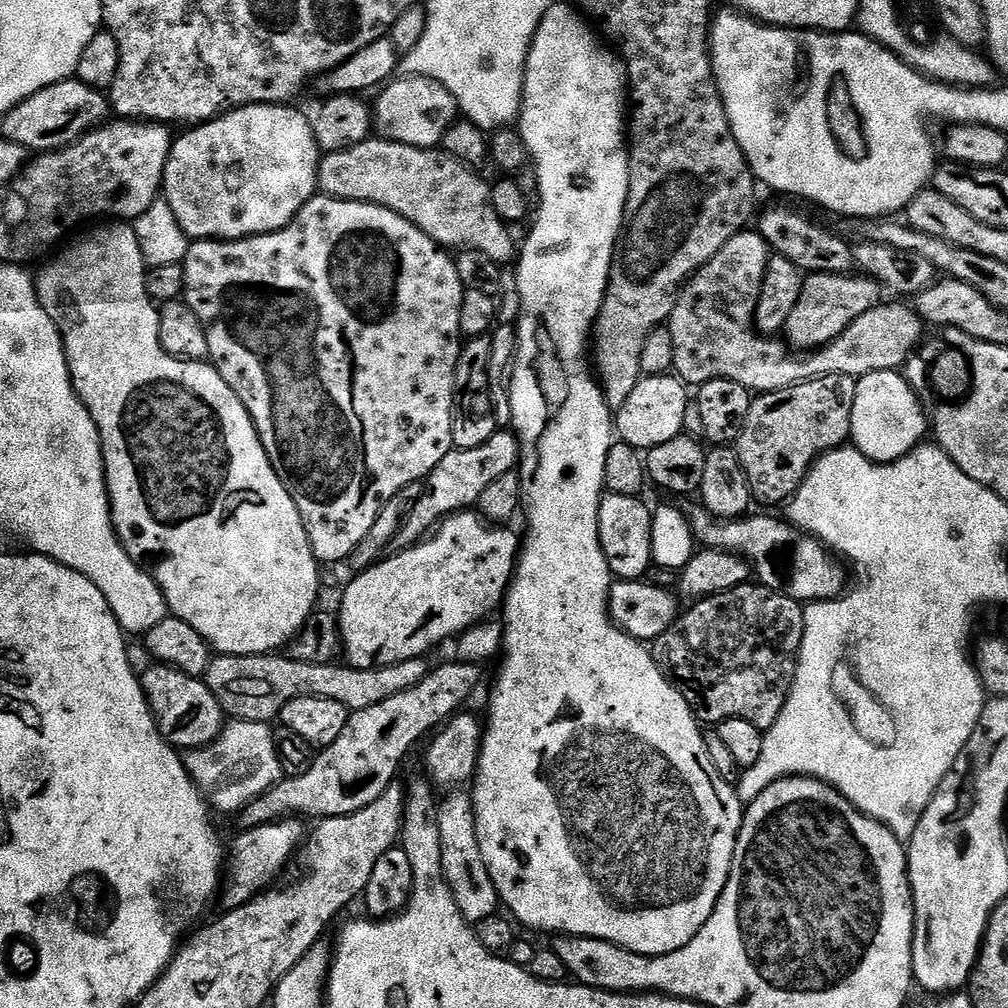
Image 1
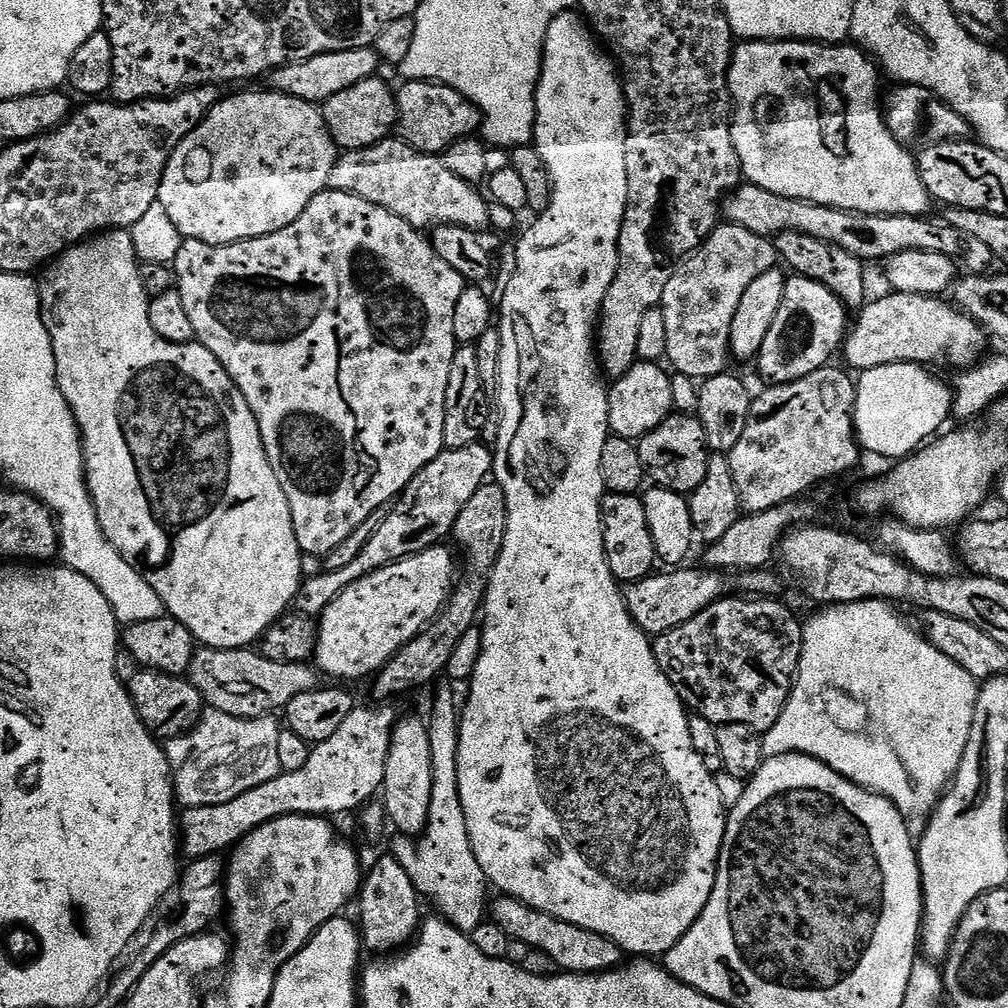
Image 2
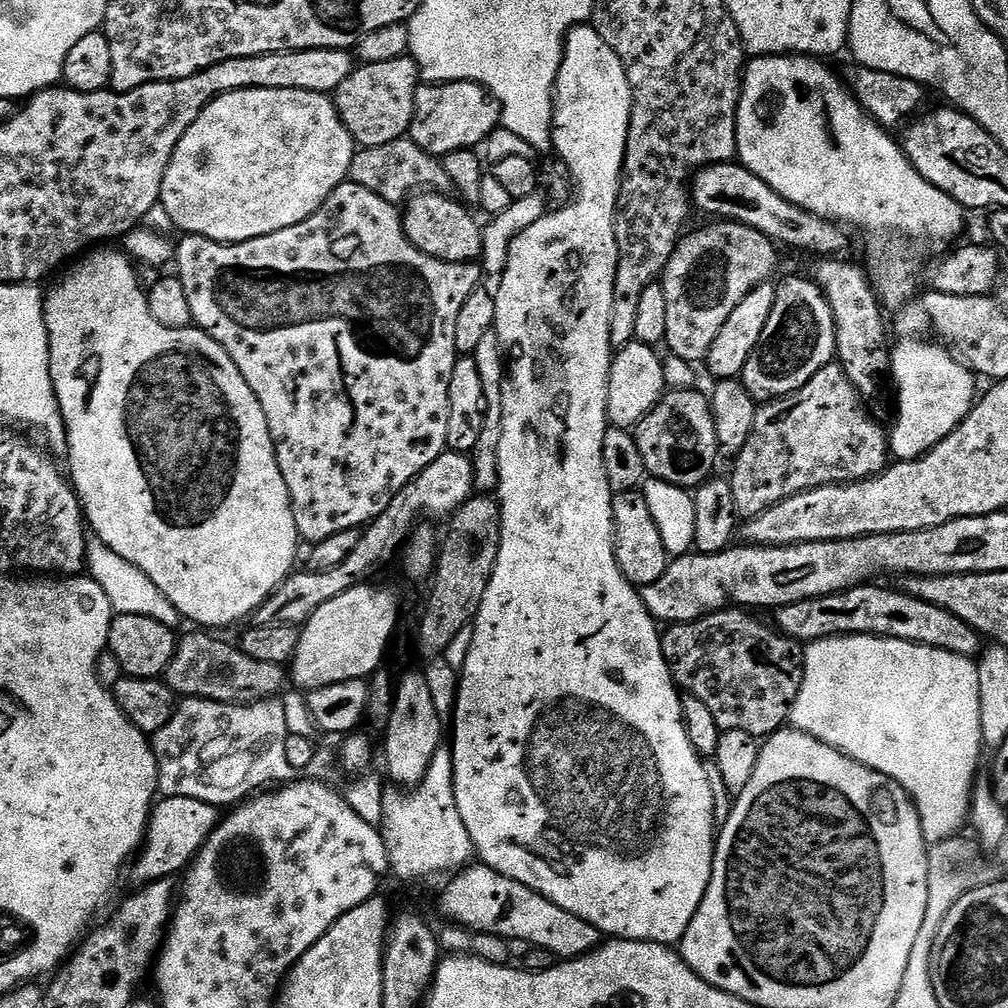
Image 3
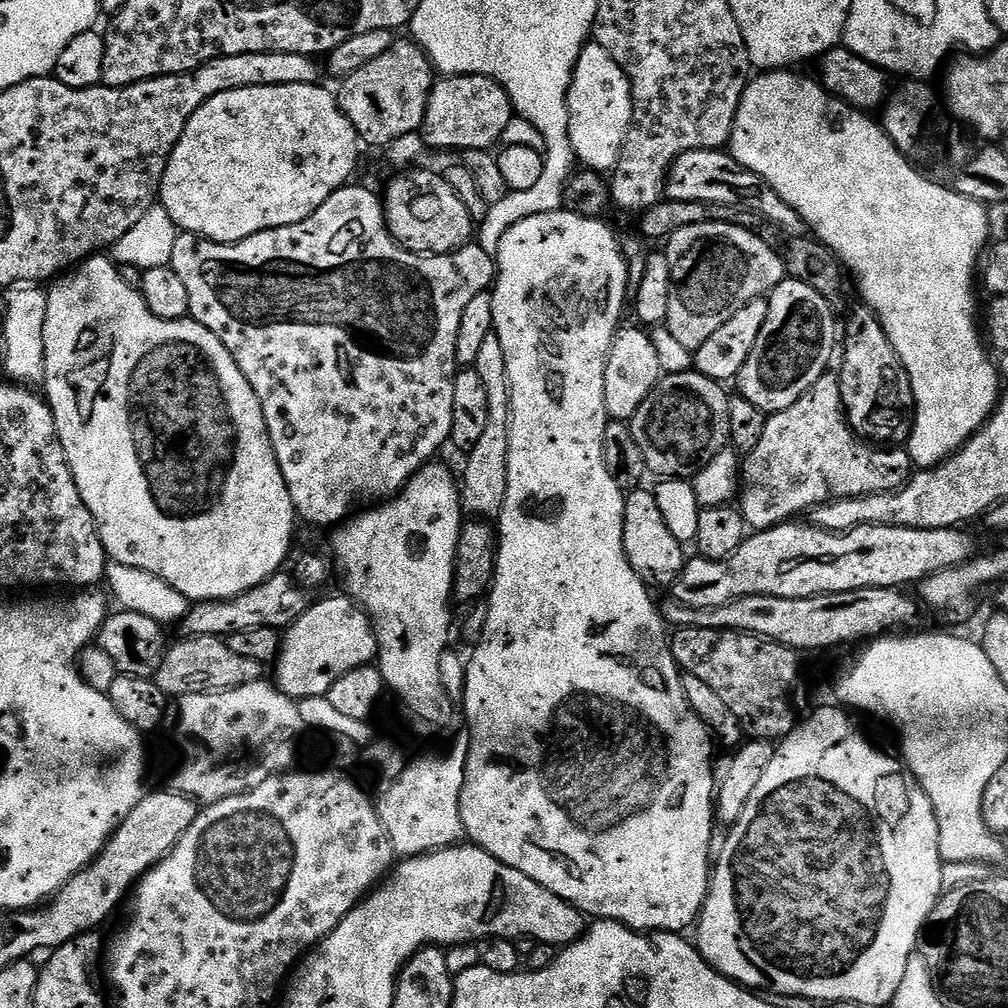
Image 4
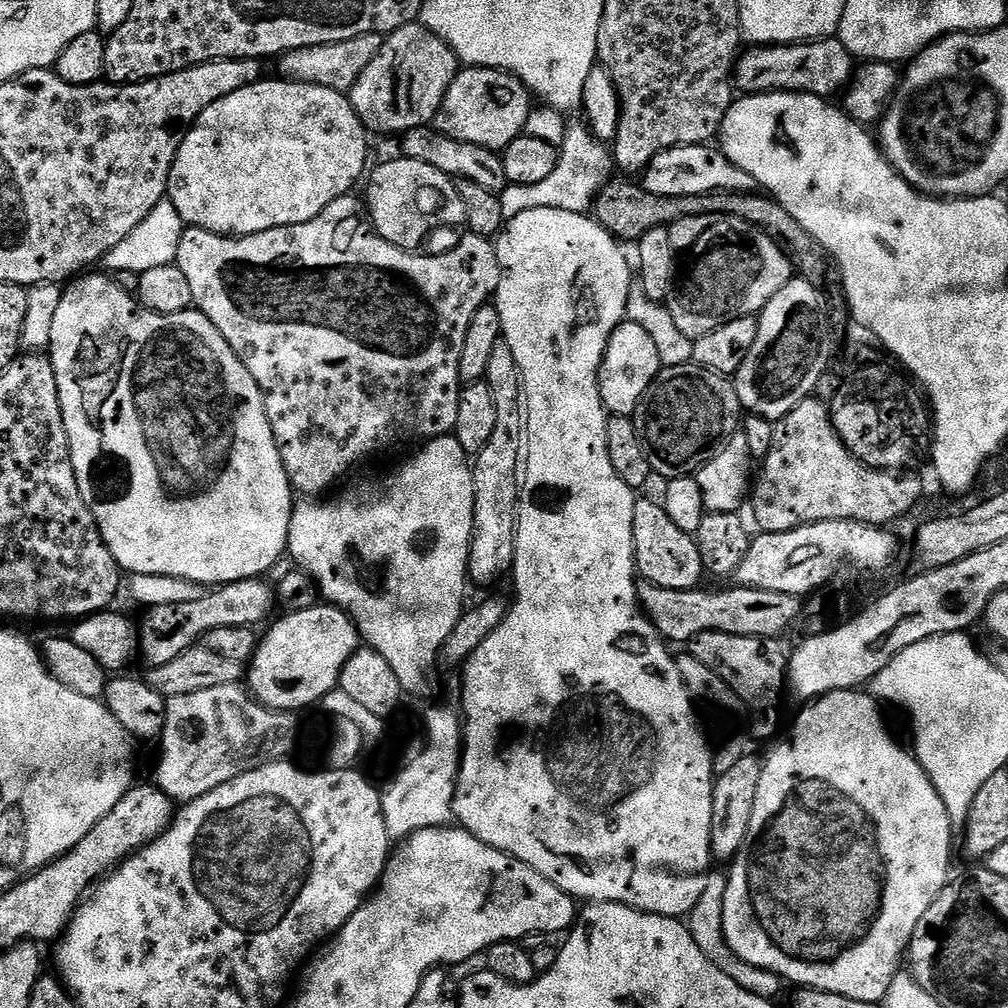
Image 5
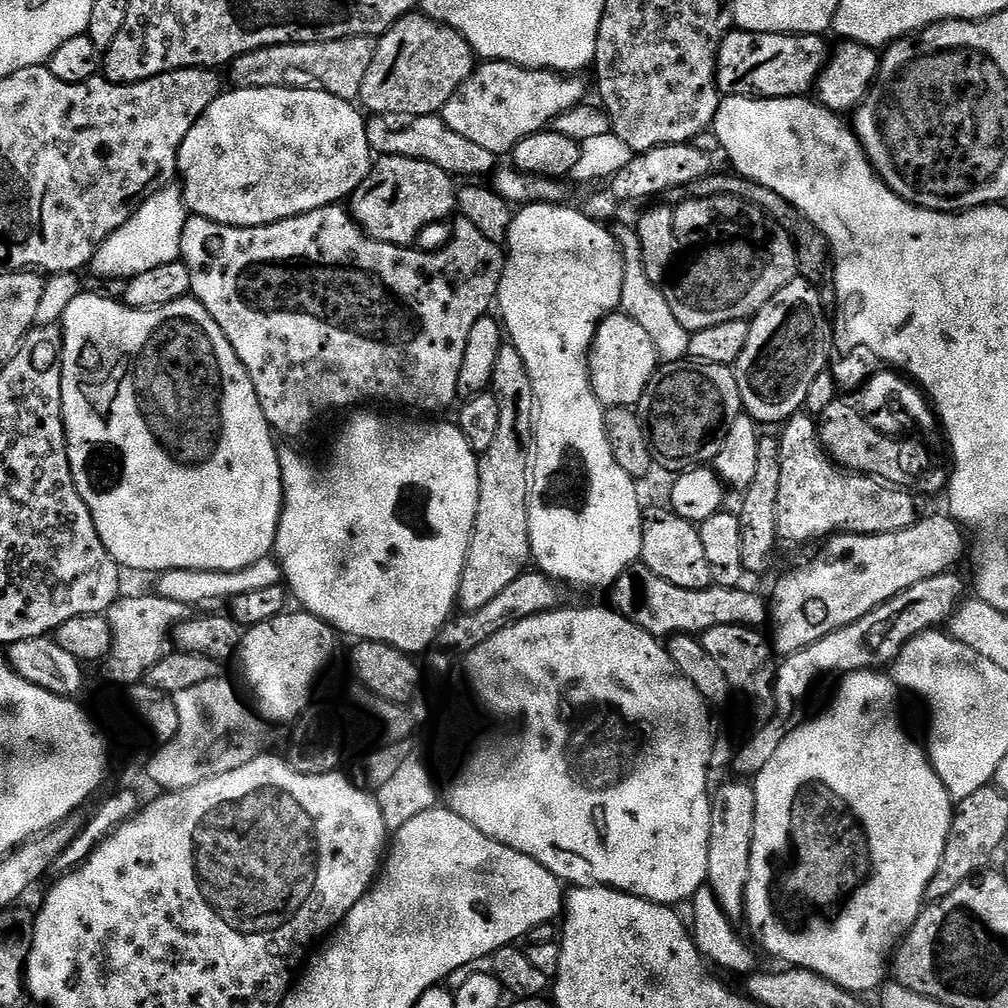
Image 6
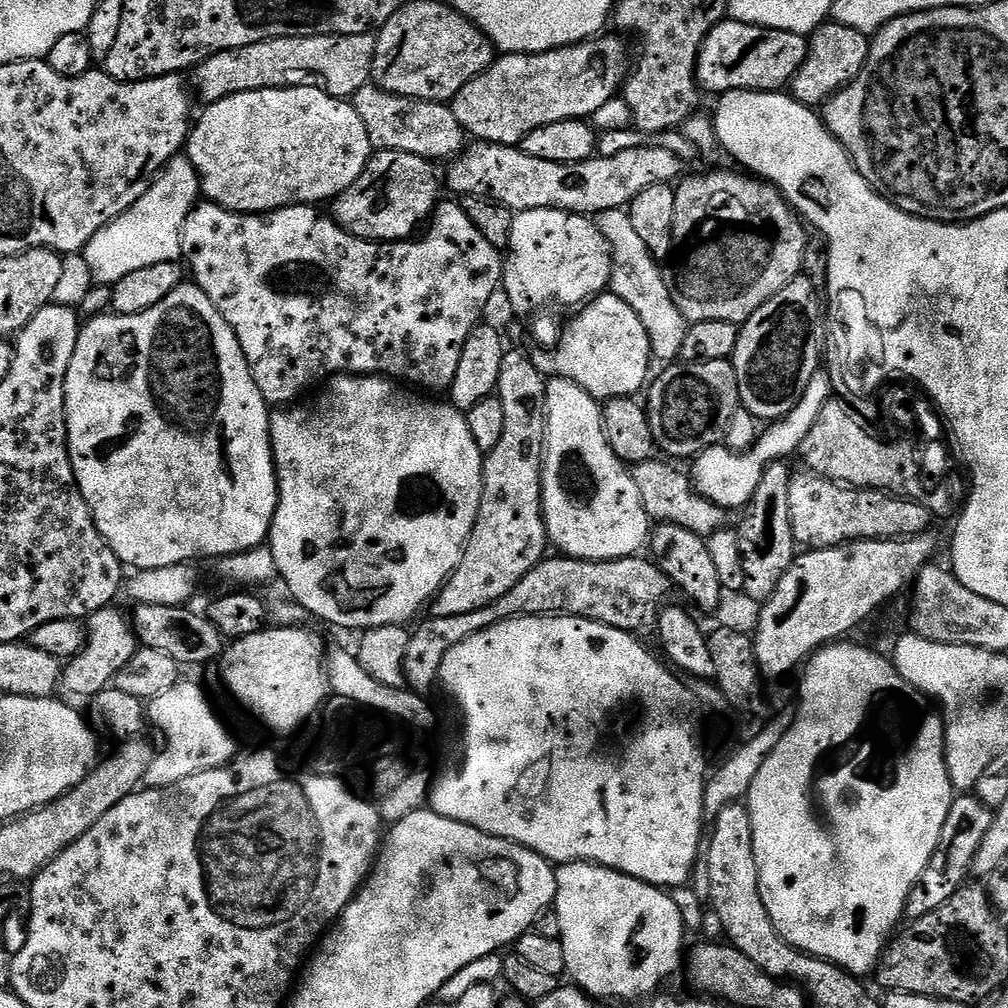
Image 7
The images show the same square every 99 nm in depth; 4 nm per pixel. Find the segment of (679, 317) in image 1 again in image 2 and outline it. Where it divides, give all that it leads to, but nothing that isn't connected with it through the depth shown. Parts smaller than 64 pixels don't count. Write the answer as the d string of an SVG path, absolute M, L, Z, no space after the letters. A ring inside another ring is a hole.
M721 223L708 236L708 239L687 257L676 269L674 278L666 282L666 290L662 294L659 307L666 318L666 360L672 363L675 371L689 376L692 380L703 382L722 374L729 367L730 334L734 314L738 310L738 302L742 302L742 294L750 287L750 282L758 278L758 274L766 274L766 270L777 267L778 257L776 245L769 237L759 236L737 224ZM894 291L887 295L873 304L865 303L860 318L857 322L855 319L854 327L847 333L842 356L844 352L849 369L867 370L891 364L932 366L935 360L949 360L956 370L963 370L980 363L989 351L990 337L984 327L958 308L943 304L943 299Z

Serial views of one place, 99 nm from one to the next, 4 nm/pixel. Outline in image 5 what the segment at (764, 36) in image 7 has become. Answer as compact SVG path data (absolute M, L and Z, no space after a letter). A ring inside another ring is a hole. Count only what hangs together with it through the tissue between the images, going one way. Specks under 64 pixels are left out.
M839 38L810 40L799 44L752 46L741 51L734 73L735 87L744 94L805 92L832 98L835 92L843 93L853 79L854 57Z

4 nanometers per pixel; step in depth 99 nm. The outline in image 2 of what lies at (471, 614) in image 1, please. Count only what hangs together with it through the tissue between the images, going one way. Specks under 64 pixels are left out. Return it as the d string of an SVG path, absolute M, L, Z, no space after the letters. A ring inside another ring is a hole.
M448 546L427 548L417 556L407 556L396 564L386 566L358 582L354 586L346 586L330 606L318 618L320 633L316 643L314 664L321 673L328 676L337 676L337 681L360 680L363 676L375 677L383 668L384 663L394 655L399 648L419 634L438 613L443 612L449 595L458 580L458 560L452 557L453 549Z

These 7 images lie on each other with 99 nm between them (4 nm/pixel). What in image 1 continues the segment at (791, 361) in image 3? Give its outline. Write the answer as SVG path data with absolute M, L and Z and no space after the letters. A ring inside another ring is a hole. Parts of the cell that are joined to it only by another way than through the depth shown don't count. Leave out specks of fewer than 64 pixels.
M817 272L809 275L798 294L794 310L790 310L790 318L782 333L783 339L792 350L819 350L841 336L853 322L862 318L862 314L881 303L880 295L880 285L863 274Z

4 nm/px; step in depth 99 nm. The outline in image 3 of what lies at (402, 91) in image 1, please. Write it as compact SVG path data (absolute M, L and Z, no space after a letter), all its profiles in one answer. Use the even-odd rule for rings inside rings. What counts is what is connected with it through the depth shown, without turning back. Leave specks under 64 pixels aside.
M456 80L453 84L424 82L416 89L410 139L431 156L443 158L454 150L483 145L501 124L501 106L481 84L465 80Z

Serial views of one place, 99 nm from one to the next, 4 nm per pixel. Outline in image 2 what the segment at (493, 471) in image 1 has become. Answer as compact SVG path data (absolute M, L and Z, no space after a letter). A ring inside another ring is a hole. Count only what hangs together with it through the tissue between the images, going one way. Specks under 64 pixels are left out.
M484 442L461 448L445 448L438 454L438 458L434 458L434 462L430 462L430 466L422 466L422 470L414 474L412 481L388 508L386 522L382 522L382 526L374 530L374 538L366 542L366 547L358 554L358 558L354 558L354 562L342 566L342 570L320 570L317 571L317 576L303 577L300 595L296 597L294 605L295 611L319 618L326 606L330 606L330 602L334 602L334 598L338 598L338 594L346 590L346 586L354 586L354 582L386 566L405 560L407 556L417 556L422 550L435 548L441 542L447 541L466 502L470 502L478 486L489 483L493 475L493 459L493 449Z

